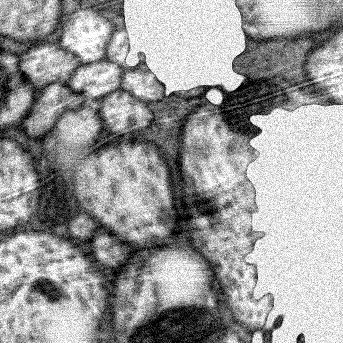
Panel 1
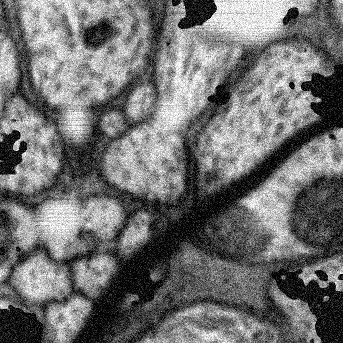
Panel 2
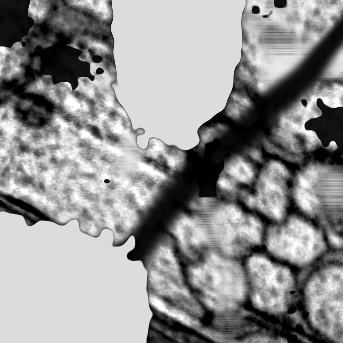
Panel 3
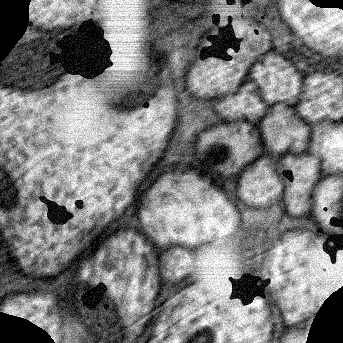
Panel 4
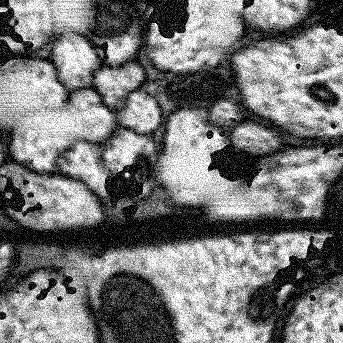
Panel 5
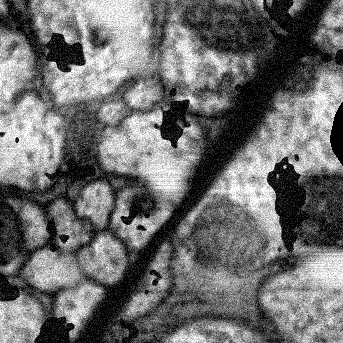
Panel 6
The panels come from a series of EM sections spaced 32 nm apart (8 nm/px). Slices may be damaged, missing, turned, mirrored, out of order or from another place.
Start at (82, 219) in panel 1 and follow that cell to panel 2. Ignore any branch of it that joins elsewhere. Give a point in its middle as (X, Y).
(111, 124)

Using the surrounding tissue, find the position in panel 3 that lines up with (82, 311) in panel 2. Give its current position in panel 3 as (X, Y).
(258, 269)

